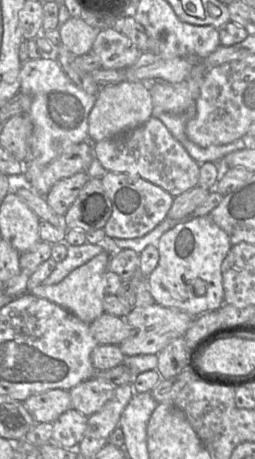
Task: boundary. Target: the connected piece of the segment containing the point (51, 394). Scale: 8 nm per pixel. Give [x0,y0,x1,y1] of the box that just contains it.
[22,389,72,423]

